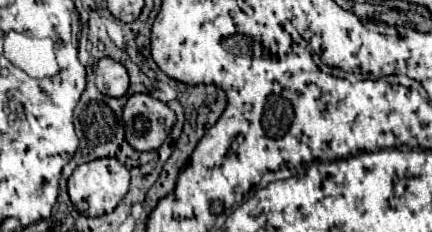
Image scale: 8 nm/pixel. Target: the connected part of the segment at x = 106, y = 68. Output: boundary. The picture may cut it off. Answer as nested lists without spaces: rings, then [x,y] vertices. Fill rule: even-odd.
[[[104,57],[98,61],[98,69],[96,69],[96,87],[100,89],[100,93],[108,95],[108,97],[122,97],[128,91],[128,73],[124,69],[122,63]]]

